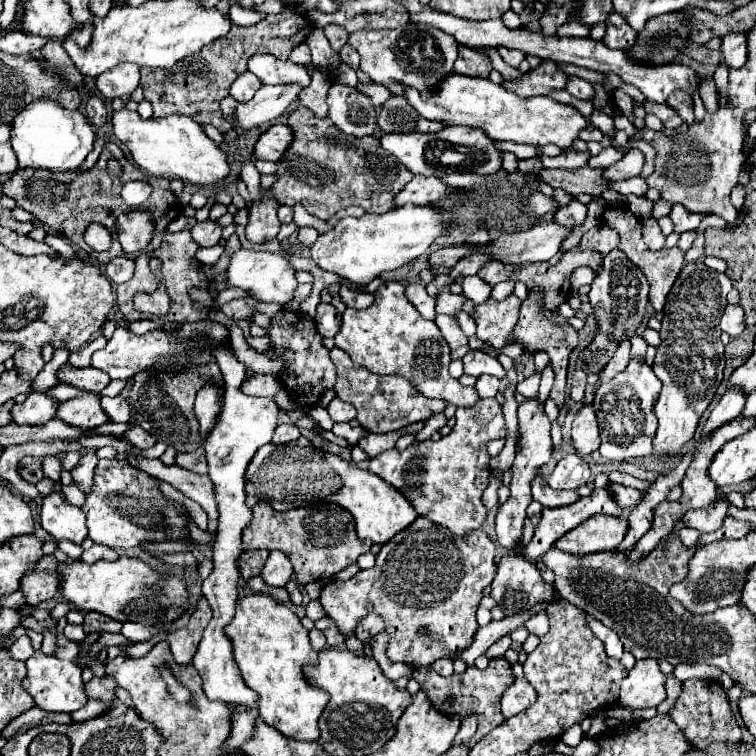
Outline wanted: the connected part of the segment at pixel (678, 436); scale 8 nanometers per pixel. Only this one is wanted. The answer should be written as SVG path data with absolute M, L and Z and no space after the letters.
M696 262L685 264L668 294L660 330L662 344L656 350L652 366L654 374L662 380L662 392L654 408L658 416L654 454L680 454L680 448L692 440L702 412L720 386L724 374L724 344L718 322L731 289L732 283L725 273L711 271L704 263Z

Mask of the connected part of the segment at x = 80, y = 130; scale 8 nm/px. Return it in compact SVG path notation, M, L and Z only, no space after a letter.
M36 100L28 104L12 122L12 148L20 168L46 168L52 172L74 170L92 152L96 132L86 116L78 110L66 110L54 100Z

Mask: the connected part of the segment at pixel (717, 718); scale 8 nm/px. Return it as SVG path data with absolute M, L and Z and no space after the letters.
M694 678L694 680L682 682L682 692L680 692L674 708L670 710L670 718L684 732L684 736L690 740L690 744L700 750L706 748L706 744L718 742L718 740L740 742L740 736L742 736L738 720L732 714L732 706L728 702L728 696L716 680Z

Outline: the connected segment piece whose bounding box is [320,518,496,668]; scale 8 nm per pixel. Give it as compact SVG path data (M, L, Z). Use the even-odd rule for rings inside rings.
M418 518L414 520L412 526L404 528L404 532L398 532L392 540L382 544L374 568L360 570L354 578L346 582L340 580L328 582L322 588L320 602L324 606L324 612L338 624L344 640L356 636L358 622L374 612L386 624L386 634L388 634L386 656L392 662L404 662L412 668L430 666L434 660L444 656L454 656L472 642L474 632L478 630L476 606L482 598L482 590L490 586L496 574L494 554L496 554L494 542L488 538L484 530L476 530L466 536L454 536L444 526L434 524L428 518ZM422 626L428 628L428 632L432 634L430 638L416 634L416 630Z

